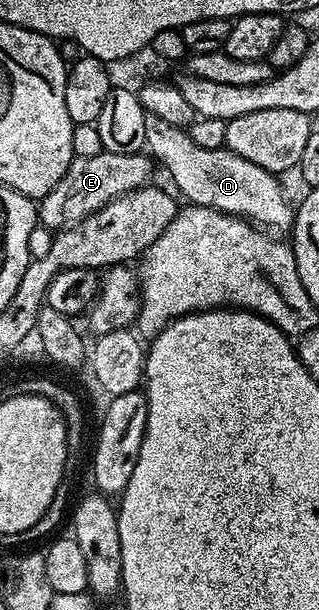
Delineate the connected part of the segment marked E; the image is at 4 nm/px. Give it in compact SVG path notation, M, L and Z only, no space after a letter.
M99 152L94 158L77 156L70 162L66 174L46 194L38 204L38 220L51 230L68 228L72 224L82 222L90 214L102 210L114 198L136 188L145 187L152 176L154 164L147 155L135 152L134 154L114 154L113 152Z

